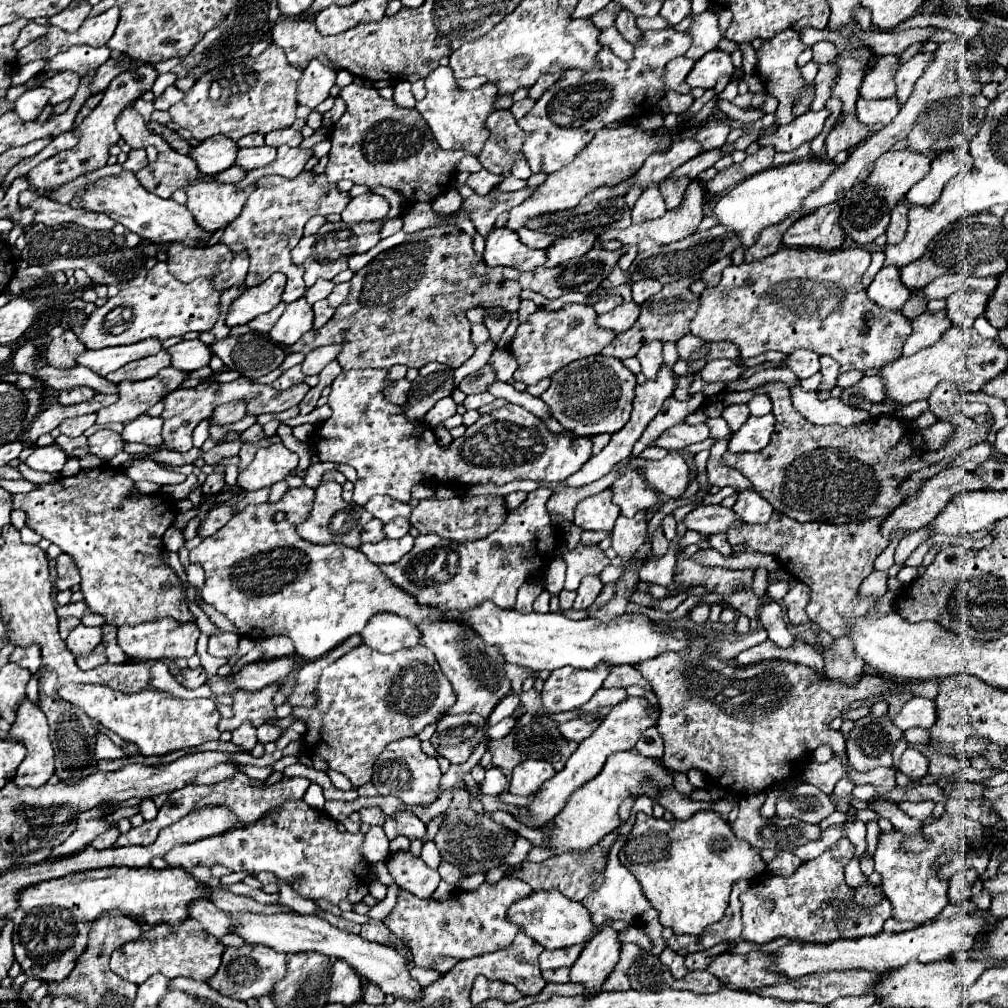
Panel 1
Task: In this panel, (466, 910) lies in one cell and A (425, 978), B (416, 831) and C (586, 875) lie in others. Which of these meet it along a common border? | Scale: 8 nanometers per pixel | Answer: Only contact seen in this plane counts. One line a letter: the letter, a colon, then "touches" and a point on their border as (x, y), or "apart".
A: touches (421, 966)
B: apart
C: touches (521, 880)

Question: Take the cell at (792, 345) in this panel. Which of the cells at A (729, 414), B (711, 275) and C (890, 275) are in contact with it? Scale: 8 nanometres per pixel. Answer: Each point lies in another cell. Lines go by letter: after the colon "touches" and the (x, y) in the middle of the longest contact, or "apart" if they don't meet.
A: apart
B: touches (721, 277)
C: touches (879, 304)

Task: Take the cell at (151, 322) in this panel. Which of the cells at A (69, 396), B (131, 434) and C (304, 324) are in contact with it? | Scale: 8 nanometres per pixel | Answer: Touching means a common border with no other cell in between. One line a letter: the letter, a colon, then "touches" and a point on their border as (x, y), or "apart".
A: apart
B: apart
C: apart

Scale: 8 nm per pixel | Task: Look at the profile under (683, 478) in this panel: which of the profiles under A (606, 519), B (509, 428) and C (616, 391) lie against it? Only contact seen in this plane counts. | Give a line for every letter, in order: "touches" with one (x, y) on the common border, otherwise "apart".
A: apart
B: apart
C: apart

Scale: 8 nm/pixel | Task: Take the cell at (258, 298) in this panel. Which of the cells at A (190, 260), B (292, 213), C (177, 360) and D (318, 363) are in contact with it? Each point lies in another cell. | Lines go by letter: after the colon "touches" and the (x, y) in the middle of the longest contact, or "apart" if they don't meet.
A: apart
B: touches (268, 278)
C: apart
D: apart

